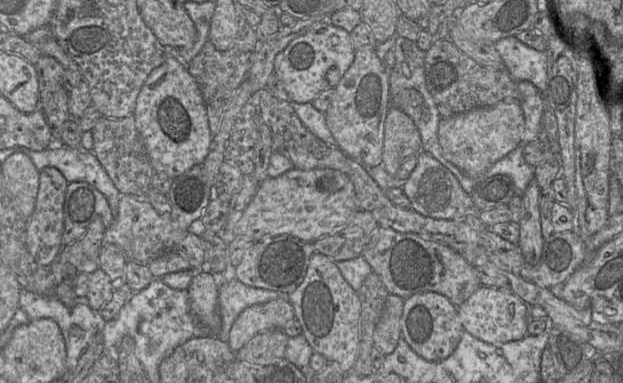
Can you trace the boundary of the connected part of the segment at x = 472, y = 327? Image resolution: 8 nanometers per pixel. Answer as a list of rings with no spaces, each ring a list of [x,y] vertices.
[[[482,285],[457,310],[464,330],[486,343],[517,341],[528,335],[529,306],[509,290]]]

